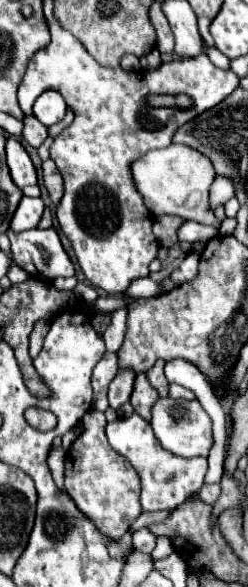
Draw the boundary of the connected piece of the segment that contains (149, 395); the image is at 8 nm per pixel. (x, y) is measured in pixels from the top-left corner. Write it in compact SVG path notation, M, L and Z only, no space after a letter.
M143 372L137 374L135 388L133 388L133 394L131 394L131 404L133 404L135 412L149 422L151 420L151 408L157 400L159 400L159 394L155 392L155 388L147 380L147 376Z

